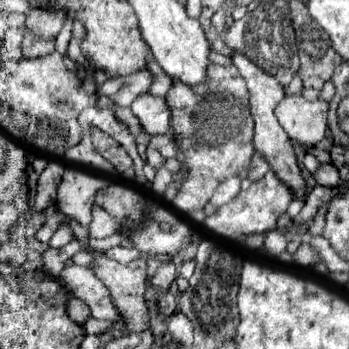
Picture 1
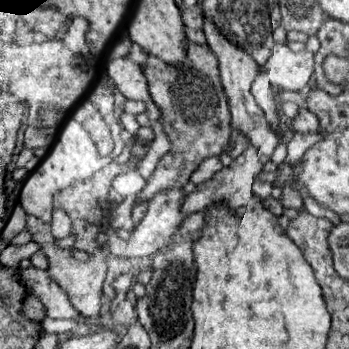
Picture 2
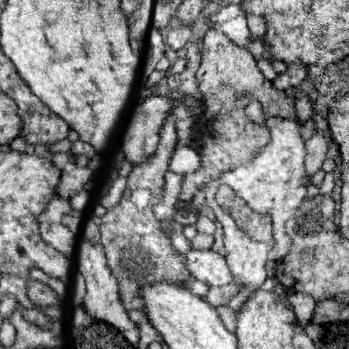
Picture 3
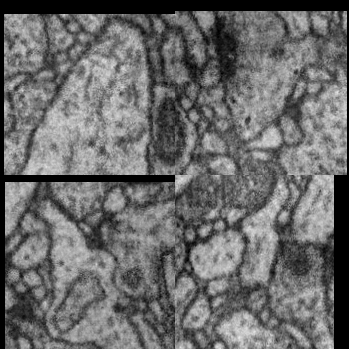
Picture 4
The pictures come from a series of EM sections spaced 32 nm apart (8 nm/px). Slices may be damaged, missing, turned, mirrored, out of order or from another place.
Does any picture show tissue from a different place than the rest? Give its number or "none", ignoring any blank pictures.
none

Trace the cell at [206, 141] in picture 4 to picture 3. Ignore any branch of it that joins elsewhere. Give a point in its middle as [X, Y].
[177, 38]

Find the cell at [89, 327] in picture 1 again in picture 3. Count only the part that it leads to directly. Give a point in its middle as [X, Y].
[227, 12]

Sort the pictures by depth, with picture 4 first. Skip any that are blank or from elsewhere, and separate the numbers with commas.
4, 3, 2, 1

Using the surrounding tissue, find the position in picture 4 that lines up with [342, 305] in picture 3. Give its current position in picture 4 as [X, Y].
[152, 190]

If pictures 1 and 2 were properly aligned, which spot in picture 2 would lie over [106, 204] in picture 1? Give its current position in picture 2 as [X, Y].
[67, 206]

